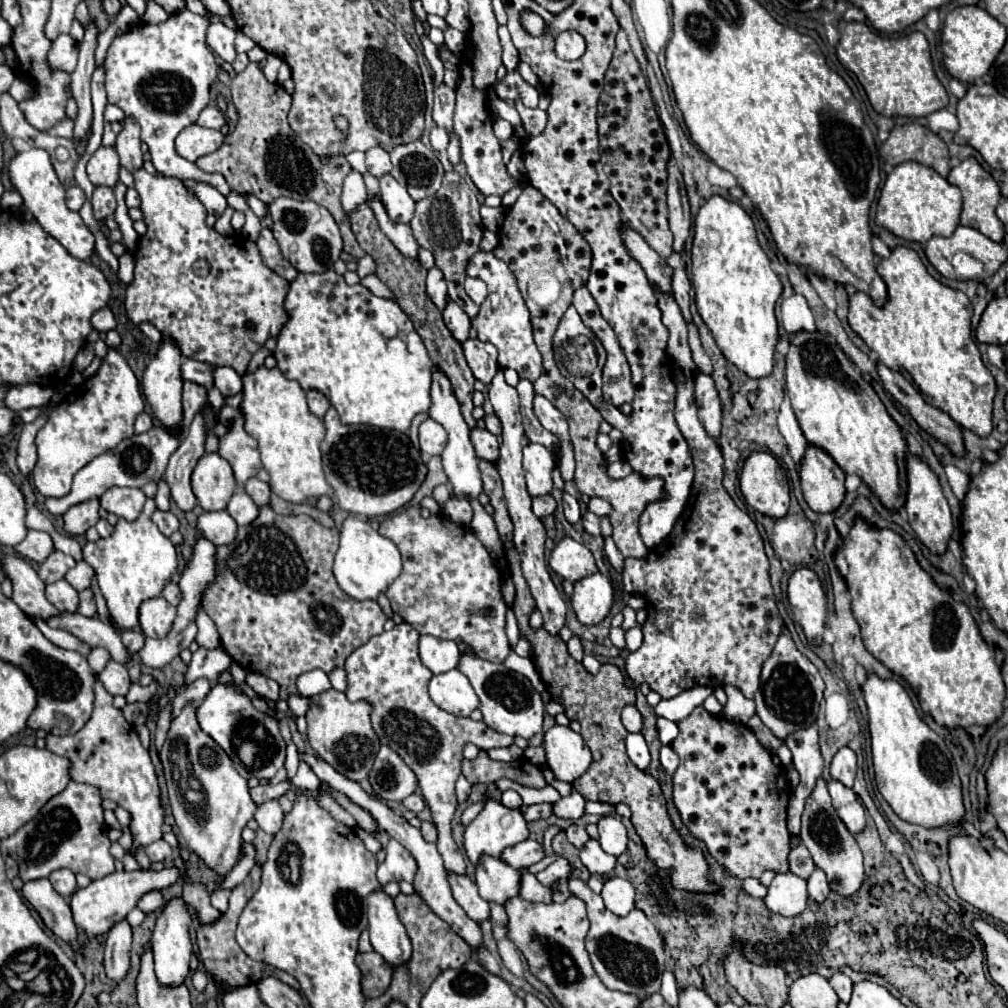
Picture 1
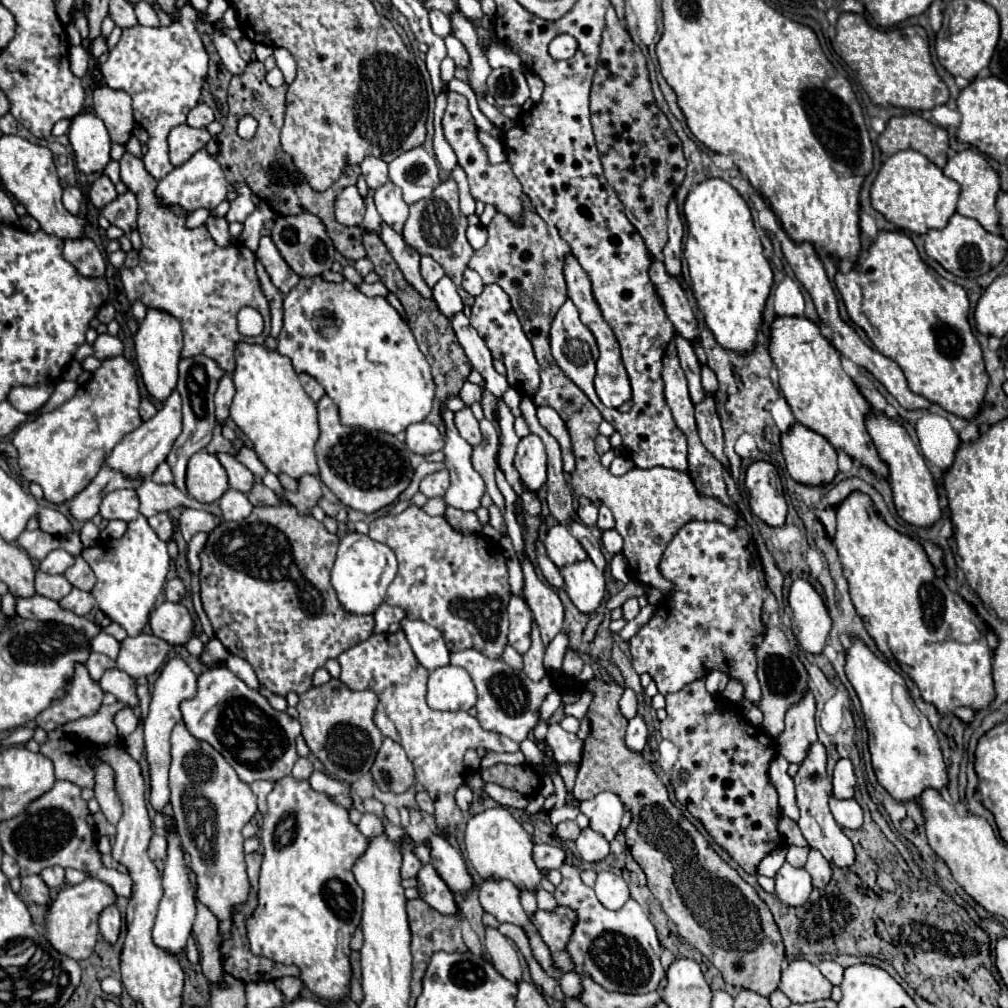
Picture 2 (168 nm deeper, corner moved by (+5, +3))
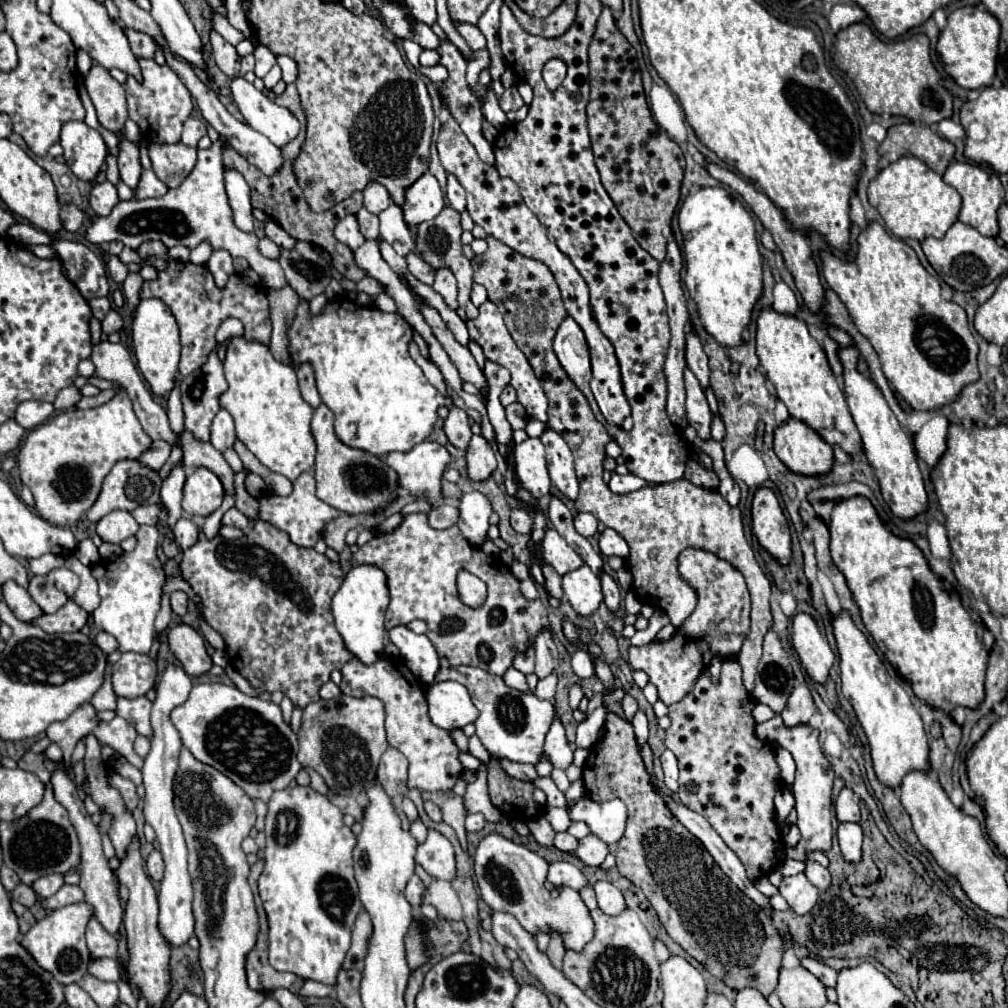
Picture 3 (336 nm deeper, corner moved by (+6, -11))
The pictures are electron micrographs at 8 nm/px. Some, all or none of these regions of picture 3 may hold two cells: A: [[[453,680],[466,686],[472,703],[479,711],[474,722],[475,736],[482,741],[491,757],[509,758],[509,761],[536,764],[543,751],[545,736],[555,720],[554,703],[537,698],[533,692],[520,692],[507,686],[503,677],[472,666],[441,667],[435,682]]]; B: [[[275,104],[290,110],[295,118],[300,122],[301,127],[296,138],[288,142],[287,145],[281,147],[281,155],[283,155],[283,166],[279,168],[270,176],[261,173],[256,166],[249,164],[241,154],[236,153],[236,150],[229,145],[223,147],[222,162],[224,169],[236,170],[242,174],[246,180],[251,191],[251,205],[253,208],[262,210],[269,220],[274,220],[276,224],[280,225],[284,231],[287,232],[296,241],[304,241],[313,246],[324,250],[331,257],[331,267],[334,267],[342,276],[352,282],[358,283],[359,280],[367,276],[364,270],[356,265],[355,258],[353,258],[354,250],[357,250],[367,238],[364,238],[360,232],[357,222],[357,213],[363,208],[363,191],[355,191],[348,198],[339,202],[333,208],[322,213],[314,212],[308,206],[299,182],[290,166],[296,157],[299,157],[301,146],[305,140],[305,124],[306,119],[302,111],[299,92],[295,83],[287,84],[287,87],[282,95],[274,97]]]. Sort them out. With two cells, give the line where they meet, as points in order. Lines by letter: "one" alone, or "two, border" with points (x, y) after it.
A: one
B: two, border (356, 215), (354, 213), (346, 214), (335, 224), (332, 230), (333, 234), (353, 251)

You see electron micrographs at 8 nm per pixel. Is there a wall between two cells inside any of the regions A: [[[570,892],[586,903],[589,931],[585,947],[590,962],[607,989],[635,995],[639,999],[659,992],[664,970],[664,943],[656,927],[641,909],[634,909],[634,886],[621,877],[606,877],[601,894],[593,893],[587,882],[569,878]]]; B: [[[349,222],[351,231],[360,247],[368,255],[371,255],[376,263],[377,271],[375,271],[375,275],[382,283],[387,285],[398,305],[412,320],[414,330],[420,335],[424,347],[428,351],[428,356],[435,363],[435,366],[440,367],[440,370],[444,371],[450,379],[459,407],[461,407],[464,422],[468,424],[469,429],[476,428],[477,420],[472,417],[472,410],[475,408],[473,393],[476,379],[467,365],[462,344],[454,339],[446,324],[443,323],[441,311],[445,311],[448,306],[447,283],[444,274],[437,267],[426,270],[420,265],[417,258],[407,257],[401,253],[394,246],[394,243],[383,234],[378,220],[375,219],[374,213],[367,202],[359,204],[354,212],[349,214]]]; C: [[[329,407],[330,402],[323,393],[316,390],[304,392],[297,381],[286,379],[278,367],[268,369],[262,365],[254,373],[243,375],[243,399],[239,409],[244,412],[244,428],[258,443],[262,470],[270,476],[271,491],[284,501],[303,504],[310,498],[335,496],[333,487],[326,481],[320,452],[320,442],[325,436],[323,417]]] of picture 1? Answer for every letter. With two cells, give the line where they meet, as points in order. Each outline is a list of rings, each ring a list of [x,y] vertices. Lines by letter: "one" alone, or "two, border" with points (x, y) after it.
A: two, border (601, 894), (603, 904), (619, 916), (624, 916), (634, 909)
B: two, border (427, 270), (424, 282), (425, 292), (440, 312)
C: two, border (307, 392), (306, 403), (308, 409), (322, 420)

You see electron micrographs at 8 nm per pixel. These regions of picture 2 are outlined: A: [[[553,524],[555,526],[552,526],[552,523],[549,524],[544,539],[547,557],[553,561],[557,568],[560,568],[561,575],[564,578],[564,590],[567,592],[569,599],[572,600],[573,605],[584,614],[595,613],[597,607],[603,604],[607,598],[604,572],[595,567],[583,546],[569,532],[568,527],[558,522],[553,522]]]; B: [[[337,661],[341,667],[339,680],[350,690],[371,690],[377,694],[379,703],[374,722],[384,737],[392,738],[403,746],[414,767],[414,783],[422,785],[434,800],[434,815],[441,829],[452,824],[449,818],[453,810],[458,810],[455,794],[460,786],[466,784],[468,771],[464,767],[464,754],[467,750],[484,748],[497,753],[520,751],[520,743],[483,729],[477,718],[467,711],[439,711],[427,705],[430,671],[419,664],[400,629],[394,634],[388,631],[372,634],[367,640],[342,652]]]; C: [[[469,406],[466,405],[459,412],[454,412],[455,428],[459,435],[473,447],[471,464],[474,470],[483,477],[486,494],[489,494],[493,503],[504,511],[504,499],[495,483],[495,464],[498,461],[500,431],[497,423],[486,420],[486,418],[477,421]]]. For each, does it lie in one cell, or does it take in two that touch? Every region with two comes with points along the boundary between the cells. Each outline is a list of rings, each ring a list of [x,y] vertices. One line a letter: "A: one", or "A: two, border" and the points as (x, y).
A: two, border (588, 557), (567, 563), (560, 568)
B: one
C: two, border (479, 421), (481, 439), (473, 447)

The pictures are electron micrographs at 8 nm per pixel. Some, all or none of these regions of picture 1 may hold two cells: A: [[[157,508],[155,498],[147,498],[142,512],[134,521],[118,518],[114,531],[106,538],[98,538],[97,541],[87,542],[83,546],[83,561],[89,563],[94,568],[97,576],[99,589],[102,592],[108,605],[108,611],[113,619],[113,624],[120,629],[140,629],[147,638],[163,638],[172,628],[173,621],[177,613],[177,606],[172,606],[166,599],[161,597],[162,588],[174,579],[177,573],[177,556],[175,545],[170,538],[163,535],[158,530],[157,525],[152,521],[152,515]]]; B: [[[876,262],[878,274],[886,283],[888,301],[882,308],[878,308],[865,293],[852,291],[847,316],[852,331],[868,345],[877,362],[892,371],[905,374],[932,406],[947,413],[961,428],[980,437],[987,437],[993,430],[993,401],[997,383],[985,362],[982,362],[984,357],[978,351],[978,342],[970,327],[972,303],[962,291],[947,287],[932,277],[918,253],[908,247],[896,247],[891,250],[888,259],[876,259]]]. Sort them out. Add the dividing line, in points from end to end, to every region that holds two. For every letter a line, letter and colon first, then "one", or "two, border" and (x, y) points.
A: two, border (160, 596), (147, 598), (139, 606), (137, 616), (138, 628)
B: one

